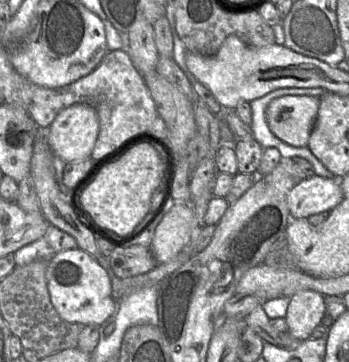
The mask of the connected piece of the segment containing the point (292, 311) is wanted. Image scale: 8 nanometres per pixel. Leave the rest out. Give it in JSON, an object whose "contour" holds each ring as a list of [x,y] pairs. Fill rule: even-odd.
{"contour":[[[314,290],[299,291],[290,297],[286,314],[288,333],[300,340],[310,338],[326,316],[324,296]]]}

